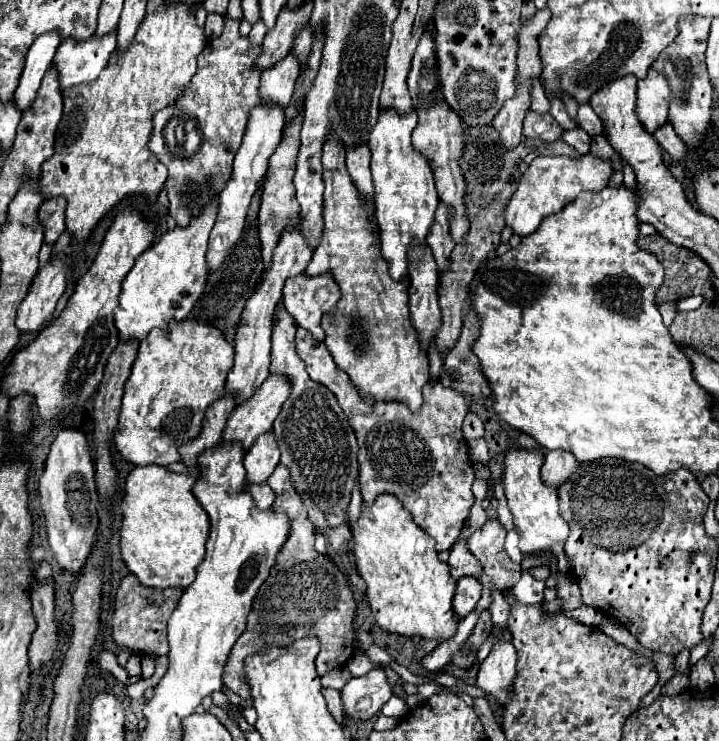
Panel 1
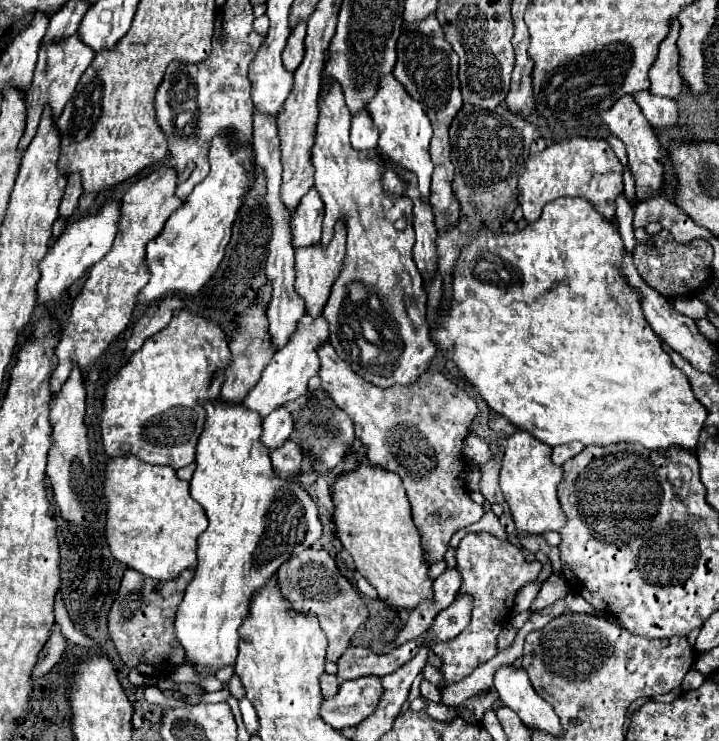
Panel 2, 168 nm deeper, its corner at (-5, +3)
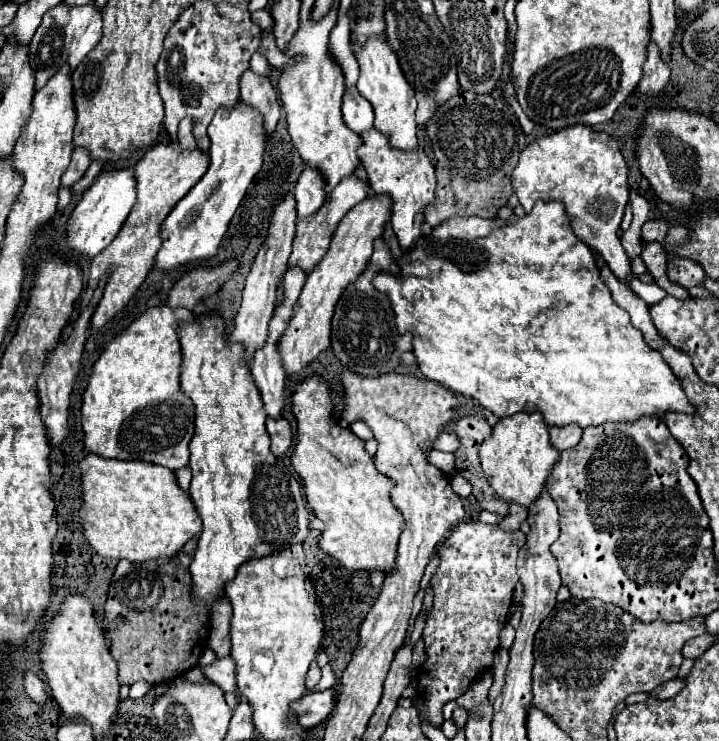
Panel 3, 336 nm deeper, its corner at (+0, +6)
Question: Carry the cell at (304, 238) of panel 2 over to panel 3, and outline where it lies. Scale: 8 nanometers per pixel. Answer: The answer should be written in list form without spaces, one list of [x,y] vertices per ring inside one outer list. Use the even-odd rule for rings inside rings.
[[[305,166],[295,186],[295,200],[297,200],[297,214],[305,218],[313,214],[325,202],[325,180],[321,178],[319,170],[313,166]]]

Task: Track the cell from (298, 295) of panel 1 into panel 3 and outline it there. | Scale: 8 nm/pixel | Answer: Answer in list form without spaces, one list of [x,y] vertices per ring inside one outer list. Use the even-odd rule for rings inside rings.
[[[351,174],[351,178],[343,178],[337,184],[337,190],[333,190],[333,194],[329,194],[329,202],[325,202],[315,214],[307,216],[307,218],[299,218],[297,220],[297,236],[293,240],[293,252],[289,256],[289,266],[299,266],[303,268],[307,274],[319,264],[319,260],[325,256],[325,252],[329,250],[331,244],[331,236],[337,228],[337,222],[357,204],[367,196],[367,188],[369,184],[359,180],[355,174]]]

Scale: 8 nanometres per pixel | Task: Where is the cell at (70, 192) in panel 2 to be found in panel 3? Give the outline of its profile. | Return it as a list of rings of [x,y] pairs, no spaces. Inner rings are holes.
[[[75,148],[75,150],[73,150],[73,156],[71,156],[71,164],[69,164],[69,168],[65,170],[65,174],[61,176],[61,186],[71,188],[71,186],[85,174],[85,170],[87,170],[89,164],[91,164],[89,150]]]

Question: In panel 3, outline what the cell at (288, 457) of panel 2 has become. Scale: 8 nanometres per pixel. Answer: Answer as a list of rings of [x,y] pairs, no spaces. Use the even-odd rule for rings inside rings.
[[[267,418],[267,432],[271,436],[271,452],[275,456],[281,456],[289,450],[291,446],[291,438],[293,438],[293,432],[291,432],[291,426],[285,418]]]

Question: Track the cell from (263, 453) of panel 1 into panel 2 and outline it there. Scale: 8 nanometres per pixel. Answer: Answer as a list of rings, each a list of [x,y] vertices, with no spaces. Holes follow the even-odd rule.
[[[280,407],[262,421],[260,441],[268,451],[274,451],[290,439],[290,433],[292,433],[292,415],[284,407]]]

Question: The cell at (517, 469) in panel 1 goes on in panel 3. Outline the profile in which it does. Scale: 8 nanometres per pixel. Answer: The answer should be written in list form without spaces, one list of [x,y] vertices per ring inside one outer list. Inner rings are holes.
[[[513,414],[509,418],[499,418],[499,422],[493,426],[489,438],[479,446],[479,460],[481,468],[491,484],[491,488],[505,498],[505,502],[517,502],[521,506],[533,504],[541,488],[553,468],[553,464],[559,460],[559,452],[549,446],[549,434],[547,434],[545,420],[541,414]]]

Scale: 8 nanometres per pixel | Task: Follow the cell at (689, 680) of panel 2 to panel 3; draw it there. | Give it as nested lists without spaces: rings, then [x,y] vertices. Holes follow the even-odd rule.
[[[673,678],[673,680],[657,686],[657,688],[651,692],[651,696],[653,696],[653,698],[659,698],[659,700],[669,700],[669,698],[677,696],[677,692],[681,690],[681,686],[685,686],[685,682],[679,680],[679,678]]]

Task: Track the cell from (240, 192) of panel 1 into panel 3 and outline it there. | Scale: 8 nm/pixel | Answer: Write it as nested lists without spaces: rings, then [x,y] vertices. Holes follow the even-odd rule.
[[[255,52],[251,58],[251,70],[259,76],[267,76],[269,74],[269,62],[259,52]]]

